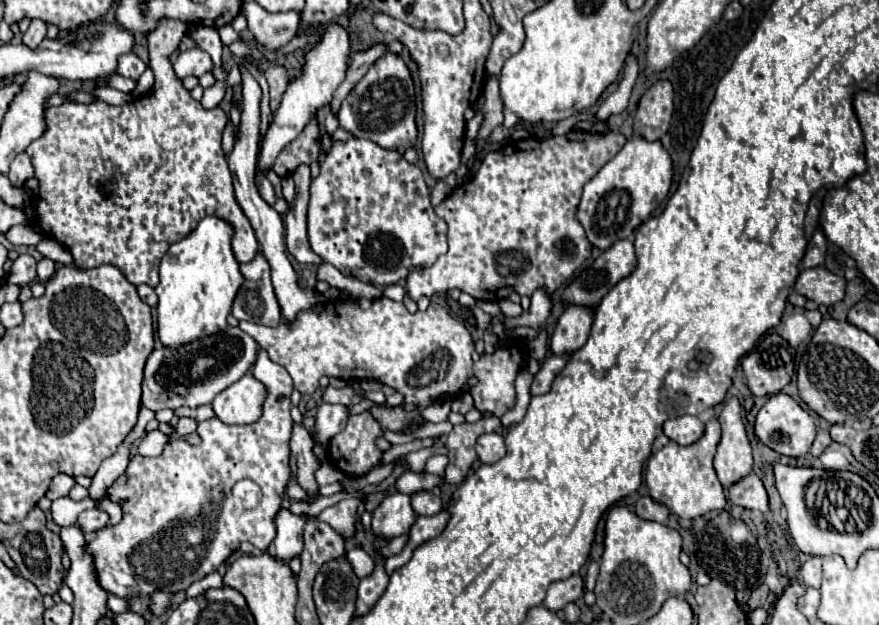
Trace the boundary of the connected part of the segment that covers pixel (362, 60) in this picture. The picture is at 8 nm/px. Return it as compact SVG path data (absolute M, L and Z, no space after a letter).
M374 43L372 47L354 53L352 63L350 63L350 67L348 67L348 71L346 71L346 79L344 79L342 85L334 91L334 99L332 99L332 103L330 103L334 115L338 113L338 107L340 107L342 99L344 99L344 97L354 89L354 85L366 75L366 71L370 69L370 65L374 65L374 61L378 61L386 51L388 51L388 47L386 47L384 43Z

